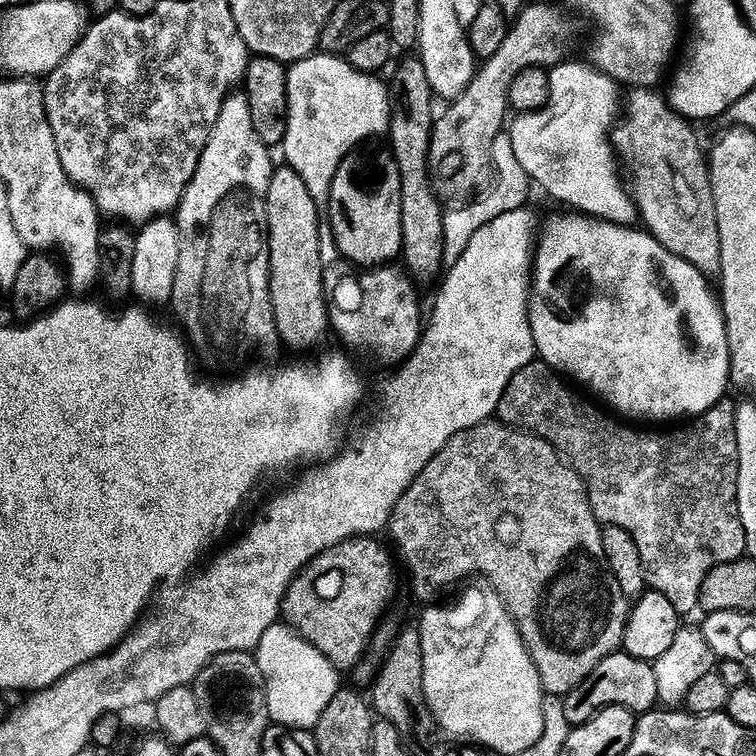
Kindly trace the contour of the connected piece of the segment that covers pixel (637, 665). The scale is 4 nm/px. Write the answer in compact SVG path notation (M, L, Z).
M617 650L596 663L594 670L590 670L590 674L586 674L578 686L574 686L562 697L560 705L566 722L569 726L575 726L589 720L601 708L610 706L622 706L633 714L653 711L658 704L657 696L658 684L651 663L642 658L634 658L626 651Z

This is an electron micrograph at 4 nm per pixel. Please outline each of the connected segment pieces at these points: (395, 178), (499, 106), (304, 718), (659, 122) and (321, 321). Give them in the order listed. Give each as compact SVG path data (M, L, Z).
M387 147L377 152L353 150L340 160L328 191L326 223L341 256L356 266L380 266L401 255L402 222L398 162Z
M532 4L521 7L515 13L514 23L509 27L506 38L502 38L502 46L498 46L495 54L483 61L475 69L472 80L456 99L453 99L444 113L437 115L432 121L432 137L428 142L428 175L432 178L433 189L441 197L464 196L480 180L480 175L489 167L491 143L505 127L504 111L509 111L508 91L510 82L522 70L527 68L547 69L565 59L564 51L568 48L568 20L556 8L548 4Z
M283 622L271 624L258 638L254 655L264 679L269 721L286 728L315 729L322 710L326 710L326 702L336 693L338 669Z
M633 87L628 96L628 105L623 105L622 115L610 133L610 143L615 155L628 163L632 175L630 195L636 205L639 219L644 219L643 227L666 250L678 258L690 262L700 272L716 274L720 271L720 247L718 246L718 226L714 214L714 198L708 177L708 161L705 149L700 149L700 140L691 123L672 109L667 99L656 90Z
M273 167L270 186L266 186L264 195L264 226L268 230L268 293L276 335L292 348L314 347L320 335L330 328L330 305L324 295L322 250L318 242L321 223L321 209L317 208L310 190L306 190L306 182L298 178L293 168Z

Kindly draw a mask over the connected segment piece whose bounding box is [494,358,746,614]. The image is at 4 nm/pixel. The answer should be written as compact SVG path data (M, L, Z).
M533 358L526 366L522 366L522 370L512 375L510 382L506 382L506 390L502 390L502 398L498 398L495 419L513 428L533 432L535 436L541 436L553 444L582 478L588 491L590 510L601 525L622 526L622 530L634 538L644 563L647 587L670 598L670 606L674 606L678 613L697 611L700 587L706 574L714 570L714 566L729 564L734 558L743 557L746 552L743 530L738 526L733 527L733 532L728 529L729 505L727 508L724 504L712 504L708 497L732 498L736 494L736 404L728 401L728 398L722 398L705 412L676 426L681 428L673 432L639 432L636 429L639 427L629 426L607 411L599 412L594 405L575 396L563 382L547 364Z

